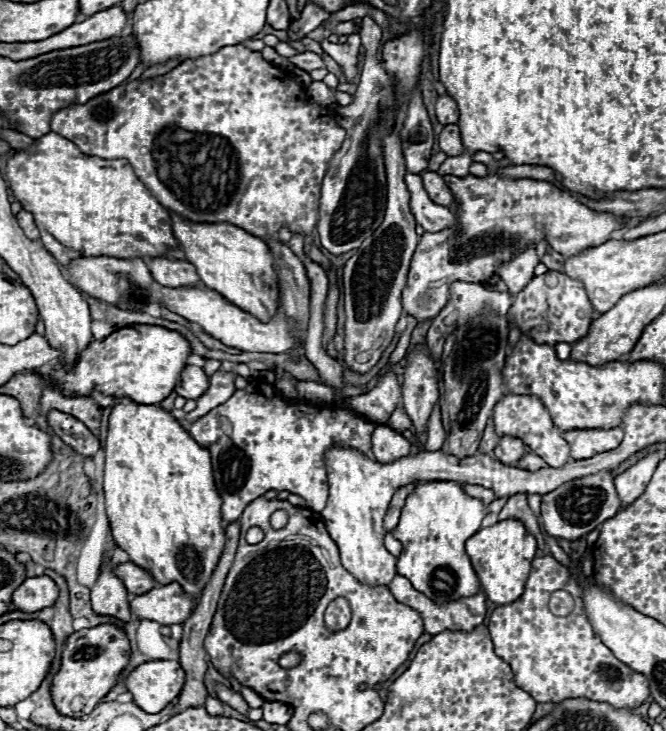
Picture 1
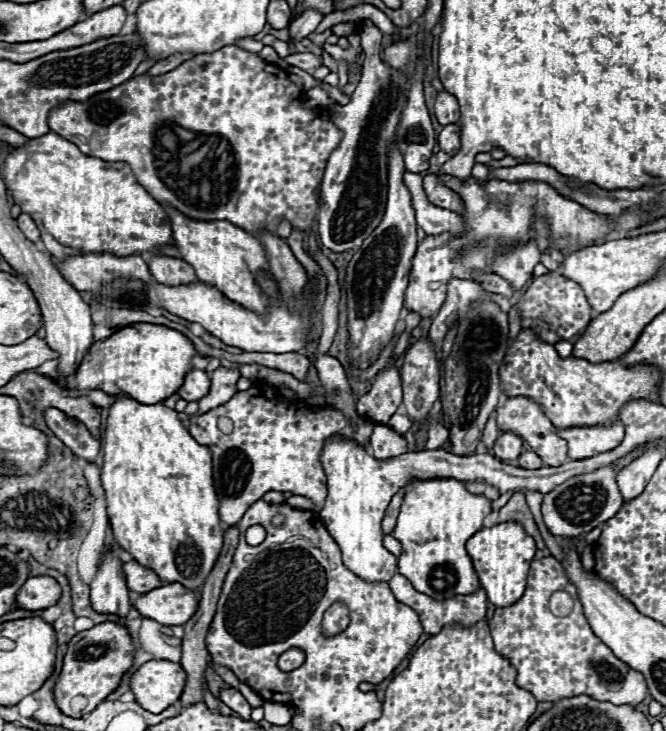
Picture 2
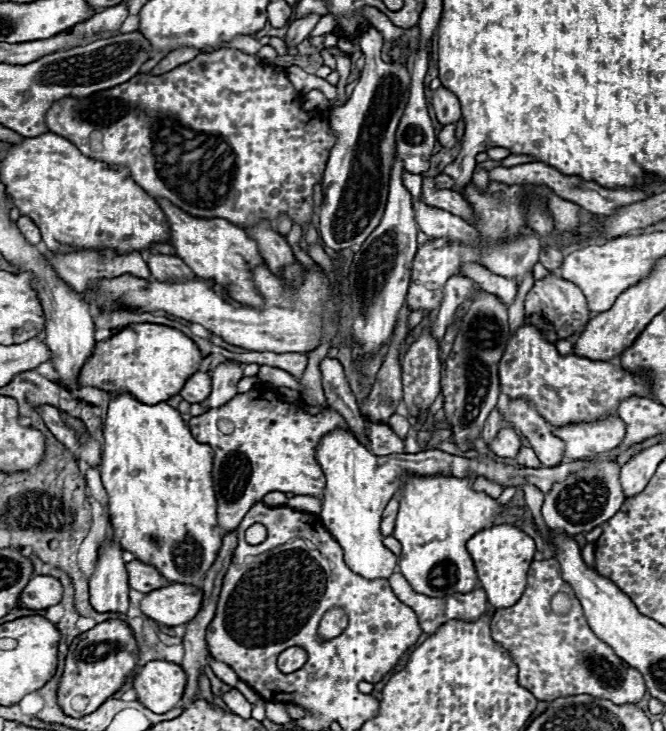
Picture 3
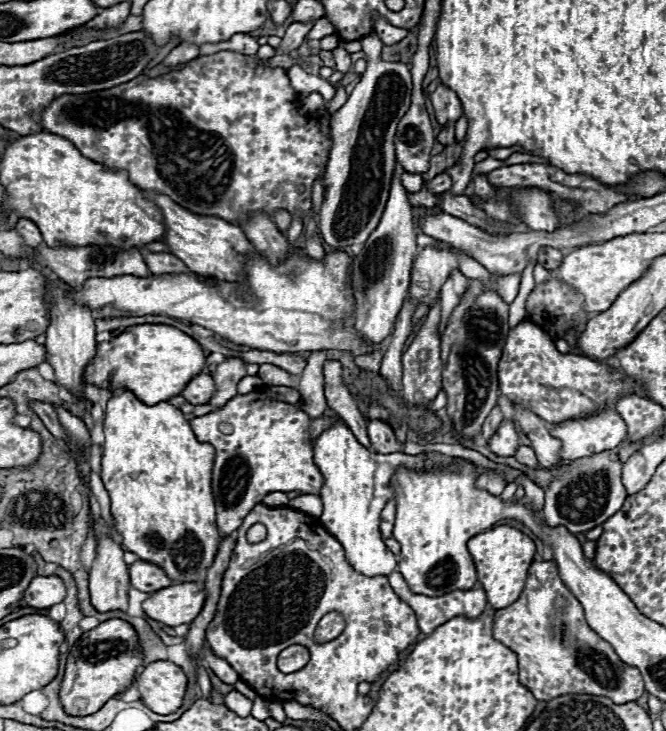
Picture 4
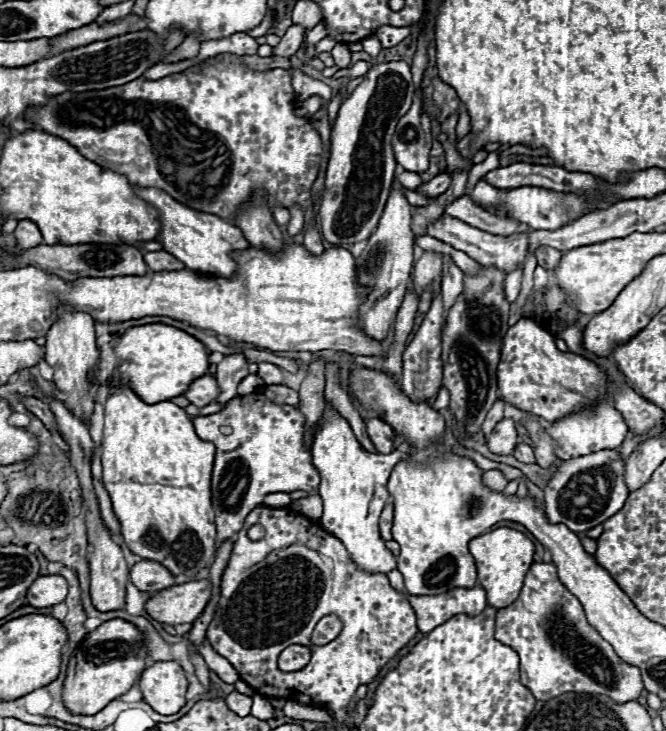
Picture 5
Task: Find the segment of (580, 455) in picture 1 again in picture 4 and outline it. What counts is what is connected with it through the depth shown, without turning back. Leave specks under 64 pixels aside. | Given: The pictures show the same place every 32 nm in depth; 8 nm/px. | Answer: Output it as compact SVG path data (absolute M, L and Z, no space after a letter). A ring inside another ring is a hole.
M614 408L600 410L600 414L592 414L592 418L572 418L550 428L550 434L562 442L562 460L614 450L624 442L626 432L626 424Z

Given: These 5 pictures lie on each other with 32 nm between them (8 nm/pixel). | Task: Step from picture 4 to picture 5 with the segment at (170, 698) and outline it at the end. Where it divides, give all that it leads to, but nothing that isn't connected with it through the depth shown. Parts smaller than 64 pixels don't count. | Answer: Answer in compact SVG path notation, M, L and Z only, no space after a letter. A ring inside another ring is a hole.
M154 662L146 668L138 682L144 702L160 714L176 714L186 704L188 680L178 662Z

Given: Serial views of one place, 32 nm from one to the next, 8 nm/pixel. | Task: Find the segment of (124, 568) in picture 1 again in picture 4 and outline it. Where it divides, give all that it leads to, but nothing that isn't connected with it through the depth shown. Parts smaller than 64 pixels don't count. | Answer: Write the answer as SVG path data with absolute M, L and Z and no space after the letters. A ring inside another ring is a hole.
M134 562L130 564L130 584L140 592L156 592L174 584L172 578L152 562Z

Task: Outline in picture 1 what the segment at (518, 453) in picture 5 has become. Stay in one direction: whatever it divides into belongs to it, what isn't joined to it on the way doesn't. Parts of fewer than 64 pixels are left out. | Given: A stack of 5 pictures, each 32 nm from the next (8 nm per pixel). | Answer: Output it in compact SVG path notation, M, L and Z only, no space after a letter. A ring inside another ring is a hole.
M526 452L524 454L524 458L520 458L520 462L518 462L518 468L522 468L522 470L532 470L532 472L536 472L536 470L540 470L540 468L546 468L548 464L540 458L540 456L536 456L536 454L532 454L532 452Z

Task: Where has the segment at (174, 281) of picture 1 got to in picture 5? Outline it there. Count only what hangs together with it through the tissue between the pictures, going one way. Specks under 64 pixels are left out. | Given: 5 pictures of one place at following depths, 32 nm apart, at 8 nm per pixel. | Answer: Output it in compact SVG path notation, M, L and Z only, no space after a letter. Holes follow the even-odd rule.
M158 250L158 252L146 252L144 260L148 264L150 270L154 272L162 272L162 270L182 270L184 264L180 260L176 260L172 254Z

